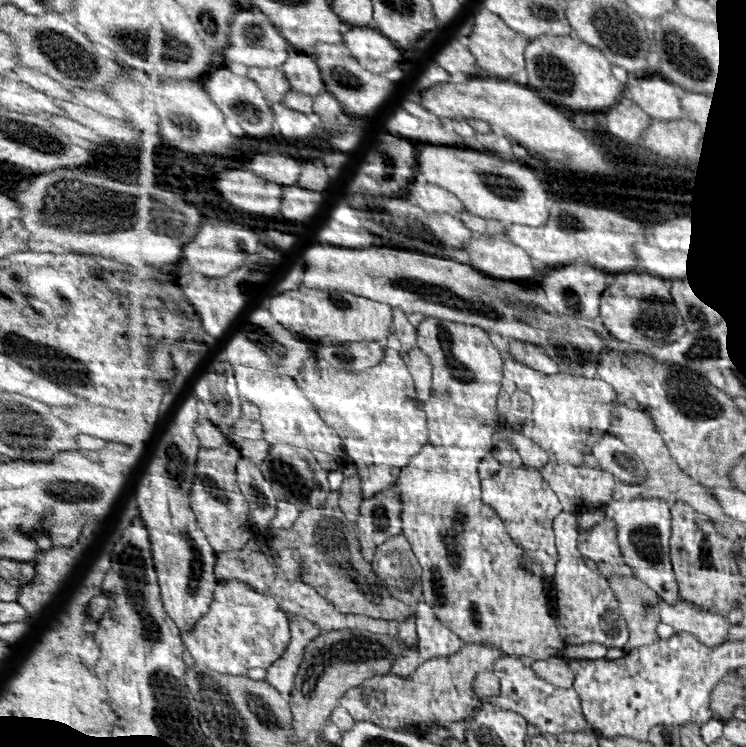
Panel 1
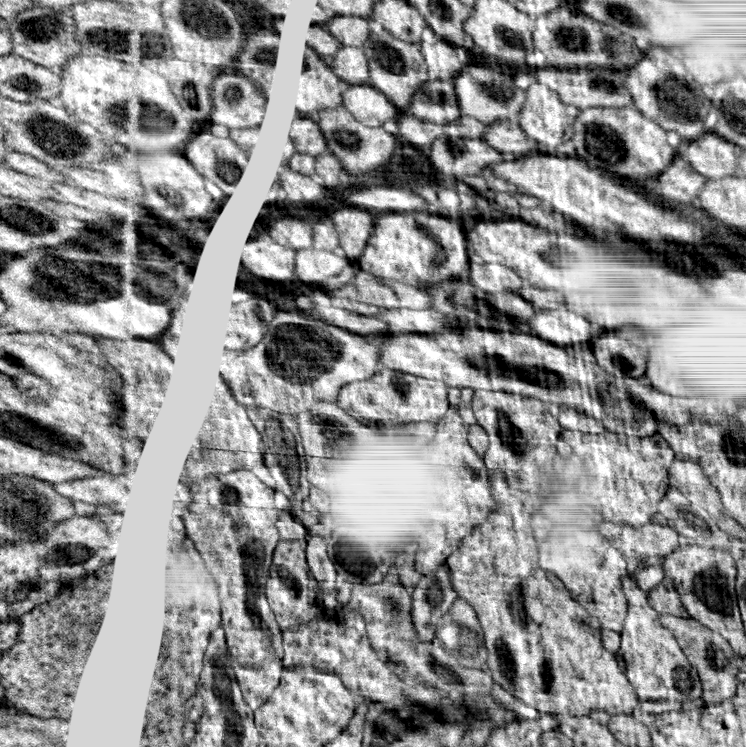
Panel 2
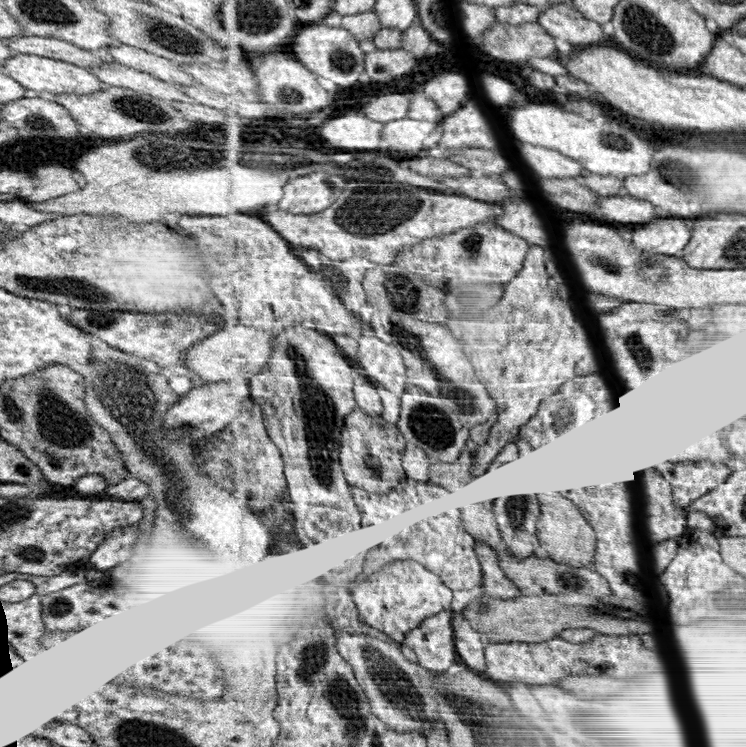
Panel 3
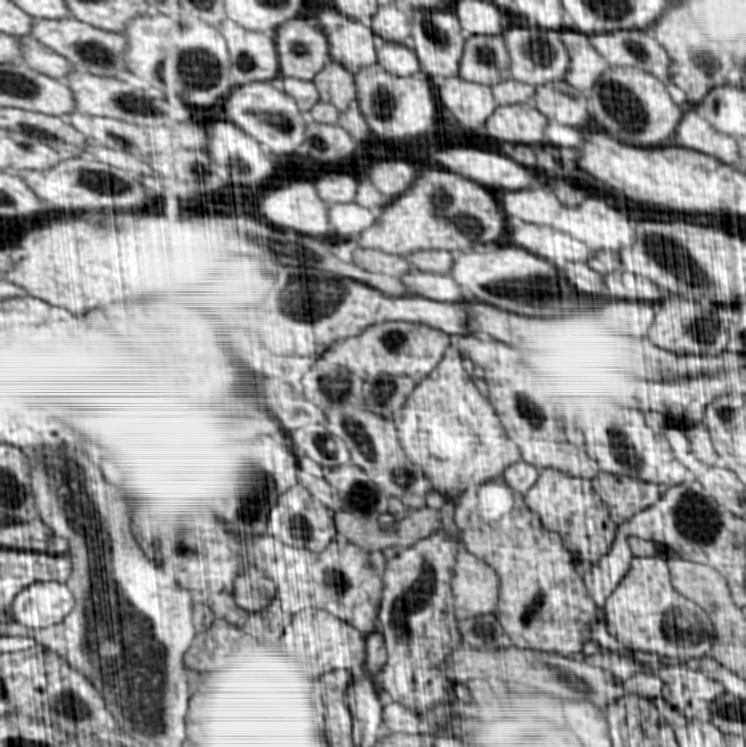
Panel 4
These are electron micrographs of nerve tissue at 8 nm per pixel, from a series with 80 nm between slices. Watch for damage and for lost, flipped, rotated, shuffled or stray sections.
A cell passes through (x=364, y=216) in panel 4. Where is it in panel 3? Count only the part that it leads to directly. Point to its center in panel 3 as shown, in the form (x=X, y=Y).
(x=401, y=134)

